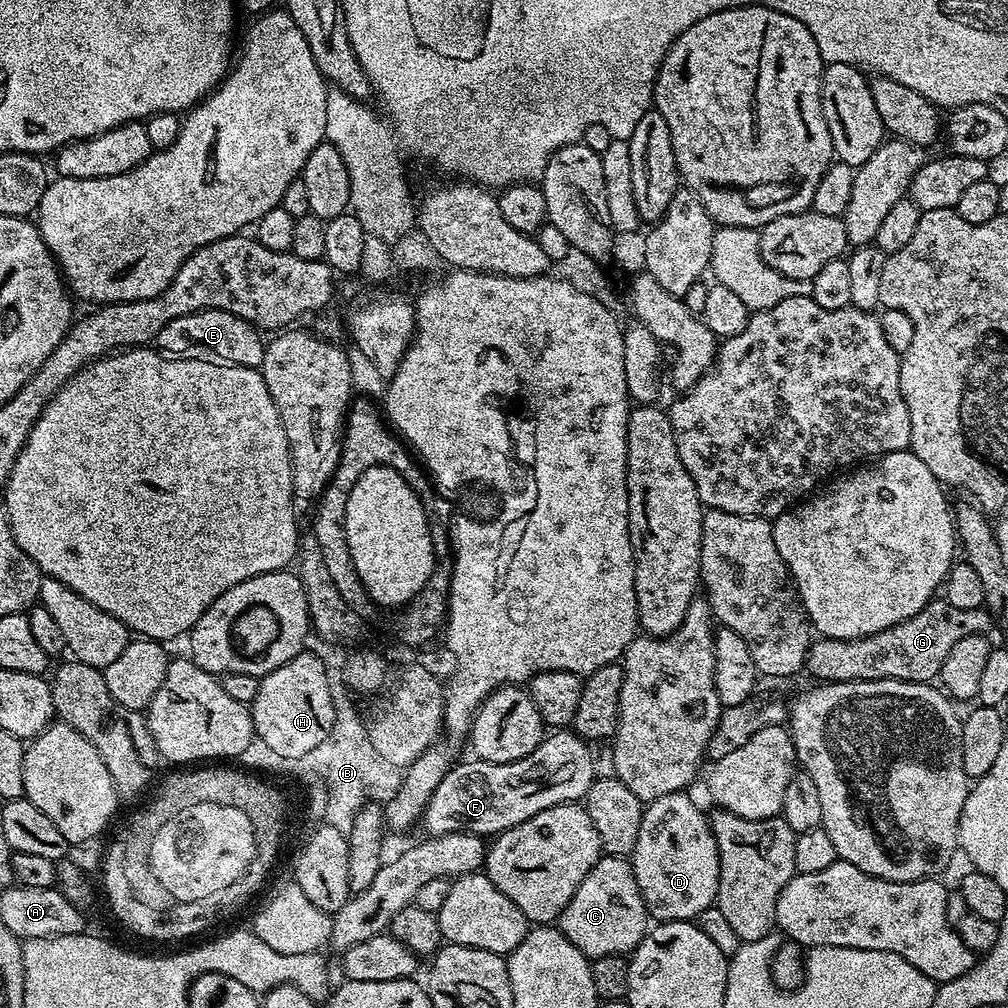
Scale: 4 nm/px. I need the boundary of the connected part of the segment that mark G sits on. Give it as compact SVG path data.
M934 598L932 601L929 602L929 604L924 607L922 610L918 610L918 614L914 614L910 618L906 618L902 622L898 622L894 626L890 626L886 630L882 630L878 634L872 634L870 636L864 636L861 640L830 640L827 638L816 638L813 639L812 645L810 646L810 650L808 651L808 662L806 665L806 672L809 672L812 676L817 676L817 681L820 682L827 682L829 684L841 684L842 682L854 682L855 680L905 680L906 682L914 682L915 684L926 684L932 681L935 681L937 677L940 675L940 671L942 670L942 662L946 662L946 658L950 658L950 650L954 650L954 646L957 645L958 642L962 642L962 638L970 638L971 636L983 636L985 633L987 633L989 630L988 627L993 627L994 621L992 618L992 615L988 613L984 608L975 608L974 610L958 610L958 606L950 606L950 602L948 600L945 600L943 598Z

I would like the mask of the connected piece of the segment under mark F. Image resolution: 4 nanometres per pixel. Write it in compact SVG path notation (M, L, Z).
M556 730L545 735L544 740L526 758L518 758L509 764L495 764L479 758L471 758L465 764L457 763L446 778L438 782L430 802L426 802L422 825L428 836L441 836L447 832L469 832L481 838L495 838L538 814L559 804L583 801L592 781L597 779L596 764L592 761L589 741L572 730Z

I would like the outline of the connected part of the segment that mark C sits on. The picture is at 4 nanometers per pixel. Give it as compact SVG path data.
M601 855L590 874L582 878L574 898L558 921L560 933L589 958L624 956L635 952L650 928L648 907L640 893L631 863L622 856Z

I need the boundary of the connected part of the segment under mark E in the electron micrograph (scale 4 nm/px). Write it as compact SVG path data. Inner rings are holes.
M202 309L166 322L155 338L159 351L185 360L205 360L259 369L266 340L259 328L226 310Z

